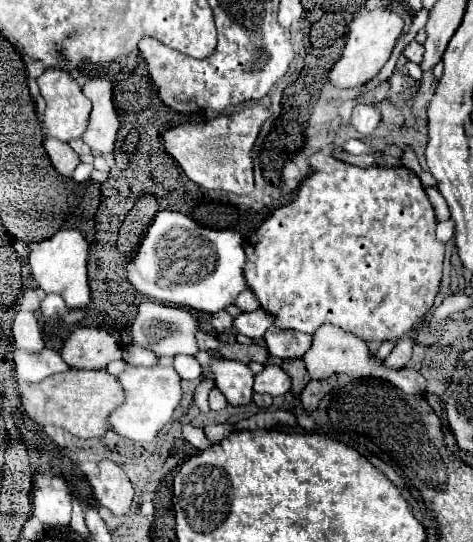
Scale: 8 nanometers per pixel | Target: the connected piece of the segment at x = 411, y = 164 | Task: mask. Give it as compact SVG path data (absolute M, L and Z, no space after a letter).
M405 148L403 150L403 156L401 156L401 162L403 162L403 166L407 166L407 168L411 168L417 176L421 174L421 166L419 166L419 160L417 160L417 154L411 150L411 148Z

